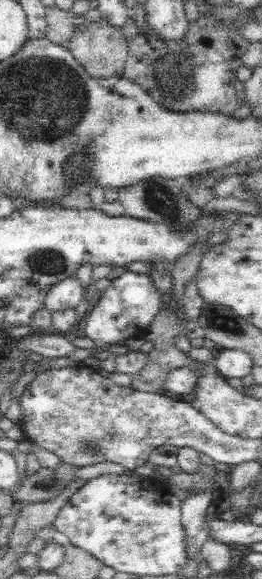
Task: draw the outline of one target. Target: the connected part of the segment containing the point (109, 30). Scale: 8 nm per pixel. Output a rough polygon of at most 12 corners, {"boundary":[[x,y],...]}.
{"boundary":[[101,19],[77,25],[67,48],[94,79],[124,76],[129,42]]}

